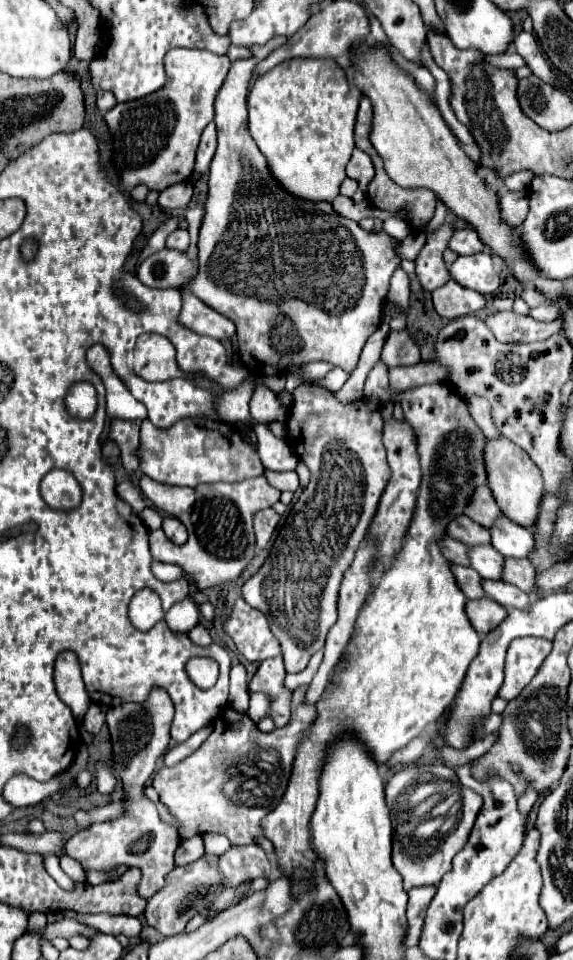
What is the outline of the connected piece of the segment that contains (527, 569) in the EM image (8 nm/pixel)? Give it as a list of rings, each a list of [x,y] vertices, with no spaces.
[[[505,559],[503,567],[503,581],[513,583],[521,591],[535,591],[535,569],[529,559]]]

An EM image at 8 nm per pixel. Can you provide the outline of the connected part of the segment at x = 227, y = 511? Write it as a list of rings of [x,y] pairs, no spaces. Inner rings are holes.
[[[263,475],[245,479],[241,483],[213,483],[191,487],[171,487],[161,485],[149,477],[139,479],[143,495],[153,503],[157,511],[177,517],[189,531],[189,541],[185,545],[175,545],[165,537],[163,531],[149,533],[151,555],[157,561],[177,563],[183,569],[197,591],[207,589],[207,585],[217,585],[223,581],[237,579],[239,573],[255,555],[255,535],[253,535],[253,513],[271,507],[279,501],[279,491],[267,483]],[[211,517],[211,523],[209,523]],[[251,539],[251,551],[249,551]]]

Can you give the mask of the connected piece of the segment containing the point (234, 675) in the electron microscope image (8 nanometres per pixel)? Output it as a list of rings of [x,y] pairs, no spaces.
[[[241,663],[231,667],[231,693],[229,693],[229,705],[237,711],[247,711],[249,695],[247,695],[247,679],[245,679],[245,667]]]

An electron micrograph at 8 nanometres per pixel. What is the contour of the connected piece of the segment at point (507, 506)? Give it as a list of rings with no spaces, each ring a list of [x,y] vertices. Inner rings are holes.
[[[505,437],[487,439],[487,443],[485,443],[485,469],[489,473],[487,485],[493,491],[493,497],[497,499],[501,513],[523,527],[533,527],[533,523],[537,519],[541,495],[543,495],[543,479],[541,479],[541,471],[529,459],[529,455]]]

